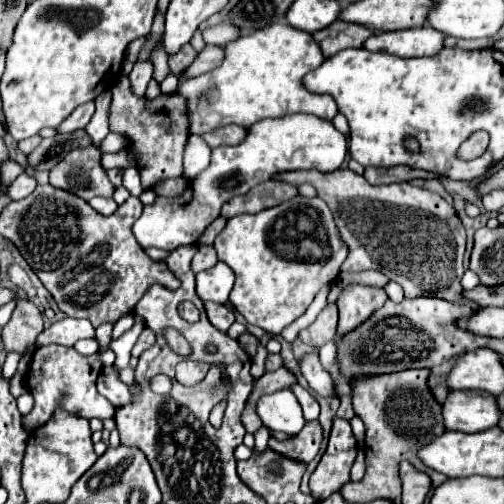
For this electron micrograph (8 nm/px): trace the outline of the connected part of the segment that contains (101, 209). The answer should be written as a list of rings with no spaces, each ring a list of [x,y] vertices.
[[[93,197],[89,201],[89,205],[101,215],[111,215],[117,209],[117,203],[113,199],[105,199],[105,197]]]

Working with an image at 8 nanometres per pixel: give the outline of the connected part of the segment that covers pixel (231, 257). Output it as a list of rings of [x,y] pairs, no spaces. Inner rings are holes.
[[[301,195],[281,205],[263,209],[255,215],[239,215],[229,219],[225,229],[215,239],[215,251],[219,261],[227,263],[235,273],[235,287],[229,301],[245,317],[247,323],[257,325],[265,331],[265,336],[260,339],[264,347],[273,335],[279,335],[283,327],[287,327],[307,311],[321,285],[339,275],[339,267],[347,257],[347,245],[343,245],[339,237],[329,207],[319,197],[305,199]],[[305,207],[315,209],[319,215],[319,227],[323,231],[323,235],[319,237],[319,247],[317,239],[299,239],[295,247],[297,259],[285,259],[283,227],[279,227],[279,221],[283,221],[287,211],[299,215]]]

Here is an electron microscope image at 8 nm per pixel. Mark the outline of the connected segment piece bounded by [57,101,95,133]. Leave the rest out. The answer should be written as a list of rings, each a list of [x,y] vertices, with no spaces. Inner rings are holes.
[[[90,101],[85,103],[85,105],[79,105],[59,127],[57,127],[57,133],[73,133],[75,129],[83,129],[89,119],[92,118],[95,112],[95,103]]]

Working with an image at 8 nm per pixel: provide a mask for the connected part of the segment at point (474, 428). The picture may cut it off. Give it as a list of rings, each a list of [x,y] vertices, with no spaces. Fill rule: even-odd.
[[[449,391],[443,403],[443,425],[447,431],[463,431],[477,433],[489,427],[495,427],[501,413],[495,405],[495,397],[487,397],[487,393],[467,393],[467,391]]]

